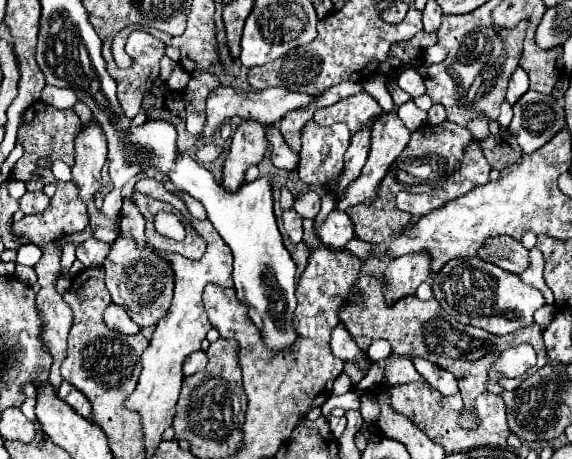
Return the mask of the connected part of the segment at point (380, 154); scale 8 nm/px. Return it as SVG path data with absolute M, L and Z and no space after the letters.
M396 110L392 112L384 112L370 128L370 152L368 152L368 160L360 172L360 176L346 188L346 194L342 200L338 200L338 210L346 210L350 206L356 206L360 202L372 202L376 198L376 188L382 182L382 178L386 176L388 168L392 166L392 162L400 156L400 152L406 148L408 140L410 140L410 130L402 124L402 120L398 120Z

